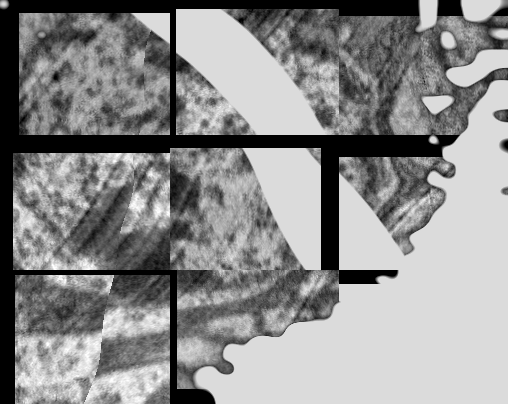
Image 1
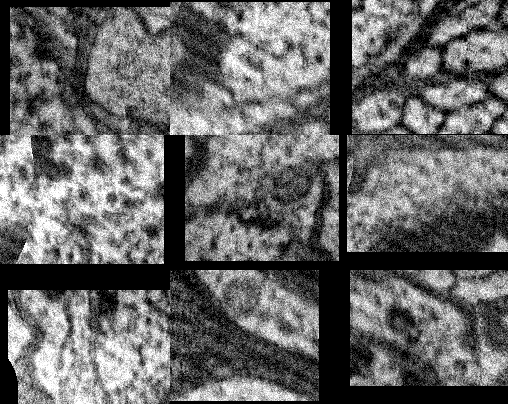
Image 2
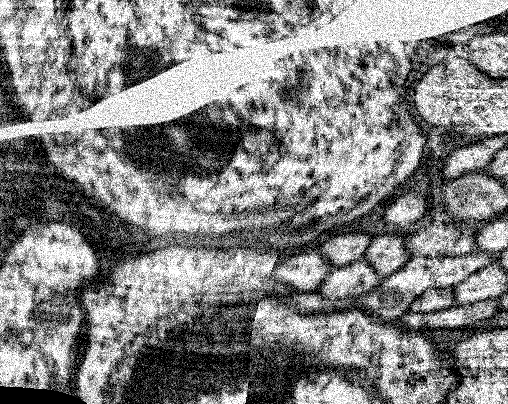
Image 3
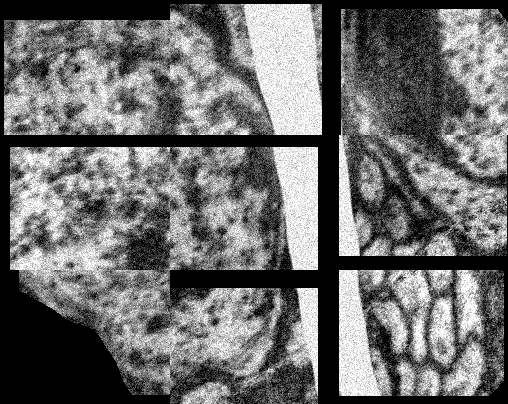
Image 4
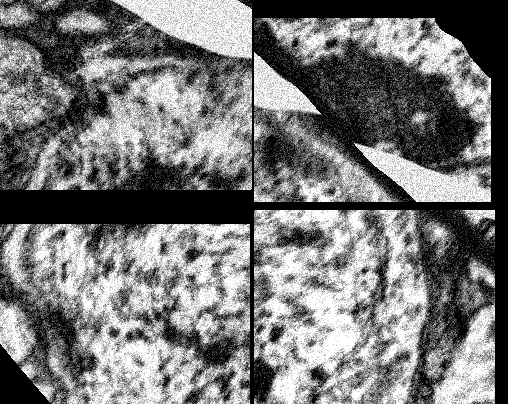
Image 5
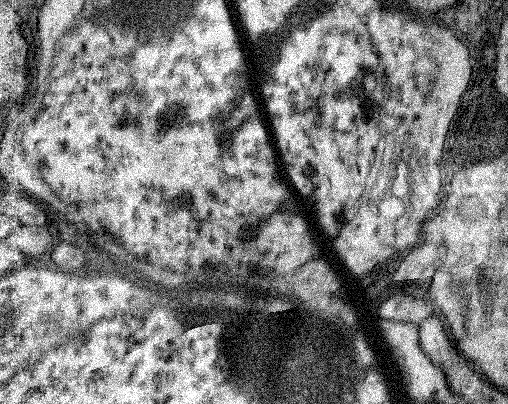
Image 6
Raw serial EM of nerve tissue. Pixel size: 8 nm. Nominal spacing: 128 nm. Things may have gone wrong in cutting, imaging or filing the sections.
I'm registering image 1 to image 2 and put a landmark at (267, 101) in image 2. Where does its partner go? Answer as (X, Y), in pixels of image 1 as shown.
(228, 292)

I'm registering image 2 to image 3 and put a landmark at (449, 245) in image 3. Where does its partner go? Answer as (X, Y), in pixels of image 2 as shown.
(483, 79)

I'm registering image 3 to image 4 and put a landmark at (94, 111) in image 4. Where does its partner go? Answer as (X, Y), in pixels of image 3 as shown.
(113, 31)

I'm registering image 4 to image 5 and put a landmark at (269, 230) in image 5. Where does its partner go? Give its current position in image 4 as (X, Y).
(172, 161)

